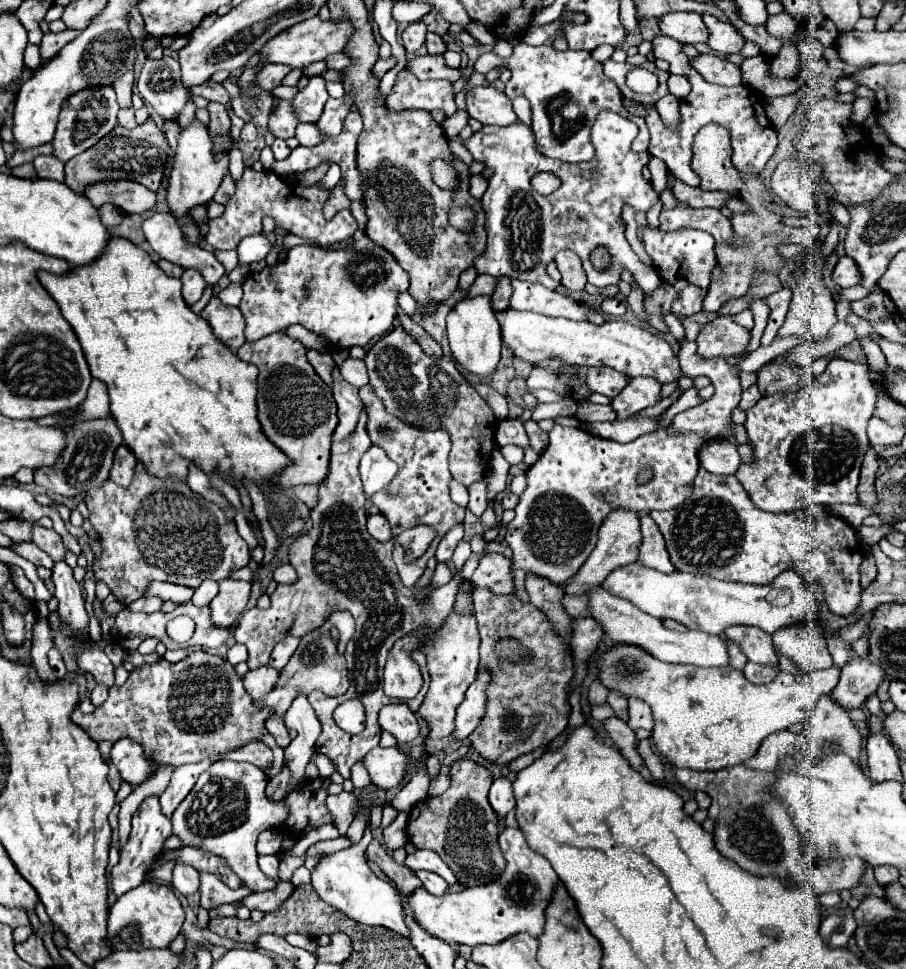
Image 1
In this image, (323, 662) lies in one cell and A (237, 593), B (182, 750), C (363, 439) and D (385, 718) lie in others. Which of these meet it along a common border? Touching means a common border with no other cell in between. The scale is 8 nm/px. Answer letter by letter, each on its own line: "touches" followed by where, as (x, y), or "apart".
A: apart
B: touches (262, 708)
C: touches (347, 678)
D: apart

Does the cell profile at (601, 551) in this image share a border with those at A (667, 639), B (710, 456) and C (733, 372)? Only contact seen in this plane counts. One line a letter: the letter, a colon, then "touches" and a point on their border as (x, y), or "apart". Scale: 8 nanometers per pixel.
A: touches (591, 587)
B: apart
C: touches (597, 535)

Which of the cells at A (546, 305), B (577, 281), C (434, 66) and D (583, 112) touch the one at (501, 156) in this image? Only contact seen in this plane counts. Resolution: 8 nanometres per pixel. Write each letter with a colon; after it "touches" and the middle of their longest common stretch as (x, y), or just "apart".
A: touches (530, 282)
B: touches (579, 256)
C: apart
D: touches (592, 140)

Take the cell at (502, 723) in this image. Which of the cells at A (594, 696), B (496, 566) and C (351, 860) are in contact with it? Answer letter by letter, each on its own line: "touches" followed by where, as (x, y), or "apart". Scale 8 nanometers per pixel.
A: apart
B: touches (493, 591)
C: apart

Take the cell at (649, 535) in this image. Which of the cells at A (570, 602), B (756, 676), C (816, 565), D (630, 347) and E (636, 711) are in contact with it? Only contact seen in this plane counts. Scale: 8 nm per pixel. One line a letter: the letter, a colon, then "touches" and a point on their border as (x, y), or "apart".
A: apart
B: apart
C: touches (664, 540)
D: apart
E: apart

